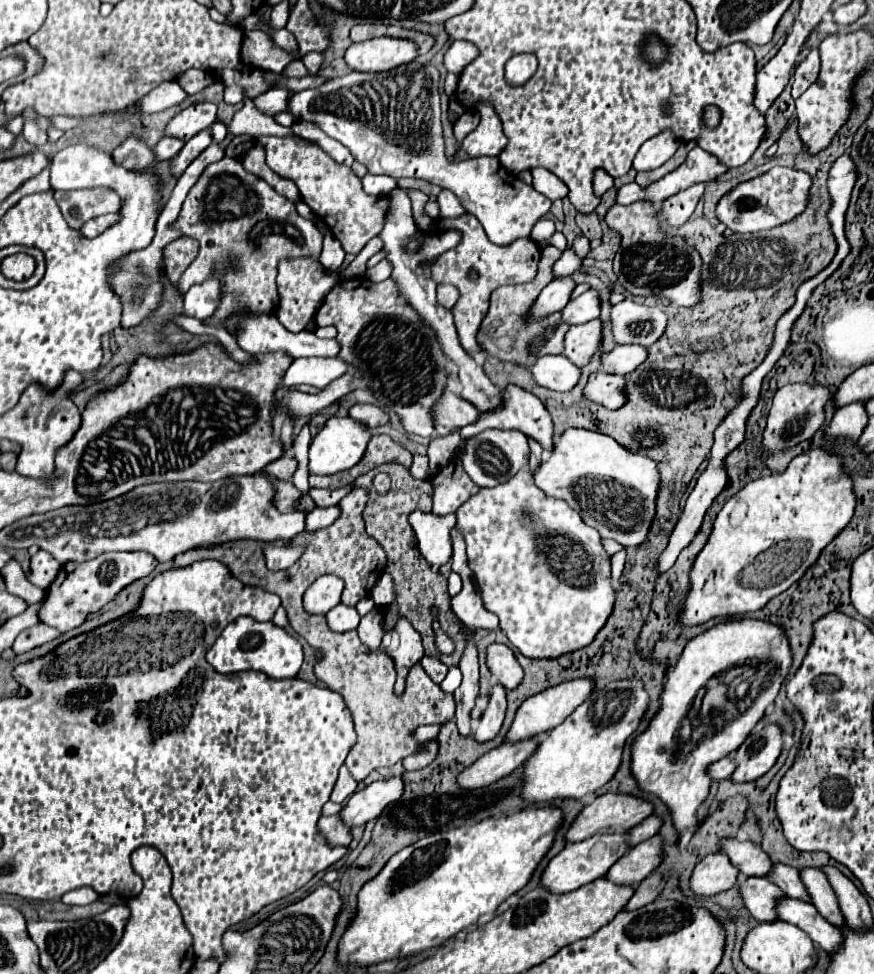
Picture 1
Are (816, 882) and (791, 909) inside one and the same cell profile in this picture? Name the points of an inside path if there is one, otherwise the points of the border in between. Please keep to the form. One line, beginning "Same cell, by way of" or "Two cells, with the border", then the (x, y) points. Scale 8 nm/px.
Two cells, with the border (812, 903), (825, 920), (841, 929)

